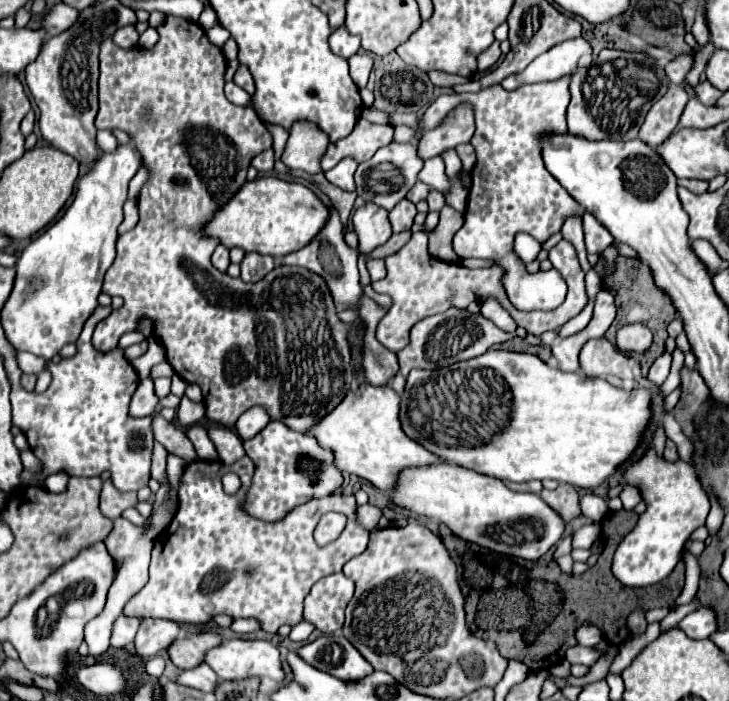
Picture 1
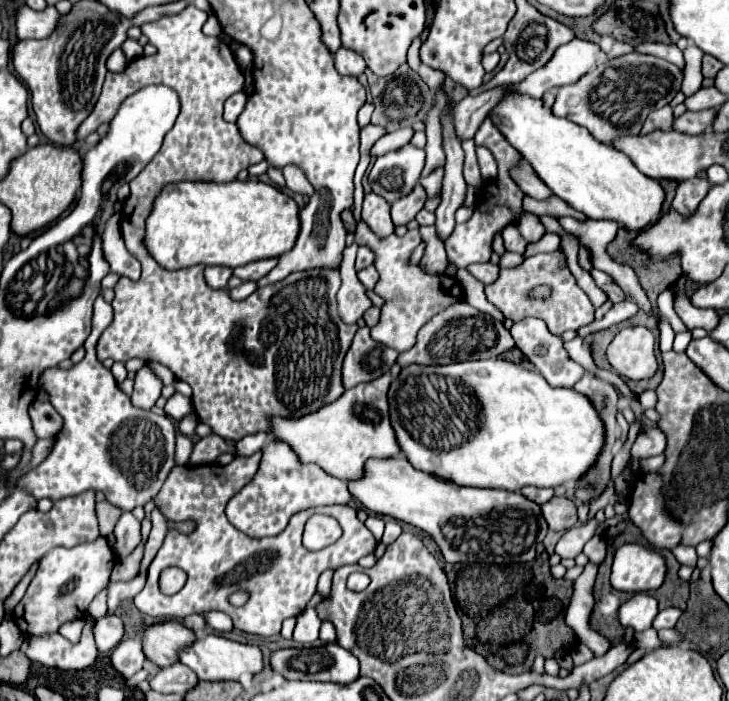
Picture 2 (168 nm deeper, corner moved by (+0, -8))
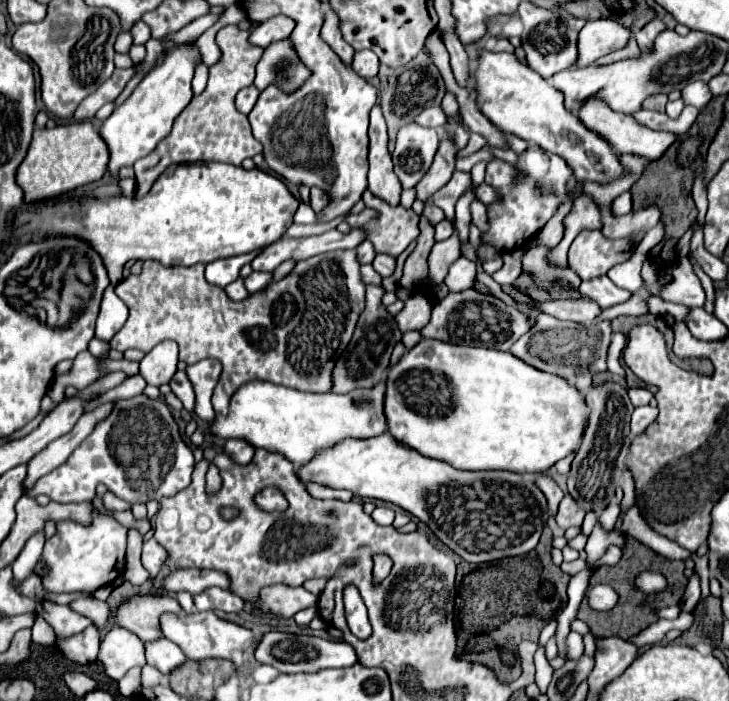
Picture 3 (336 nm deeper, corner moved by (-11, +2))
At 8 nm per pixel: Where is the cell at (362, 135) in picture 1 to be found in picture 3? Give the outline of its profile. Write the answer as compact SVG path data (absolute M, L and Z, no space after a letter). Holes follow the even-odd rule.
M431 106L431 108L425 108L419 114L419 118L415 118L415 122L423 124L425 128L441 128L443 124L447 124L447 116L441 110L441 106Z

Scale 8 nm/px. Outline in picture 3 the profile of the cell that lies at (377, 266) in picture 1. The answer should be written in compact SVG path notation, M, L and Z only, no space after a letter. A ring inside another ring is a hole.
M377 254L375 260L373 260L373 268L375 268L383 278L387 278L387 276L393 274L395 262L397 262L395 256L389 256L389 254Z

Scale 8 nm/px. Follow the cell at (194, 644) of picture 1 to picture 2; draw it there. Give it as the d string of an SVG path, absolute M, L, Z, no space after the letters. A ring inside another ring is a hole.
M182 622L154 624L144 634L144 654L160 668L180 662L180 652L196 642L196 634Z

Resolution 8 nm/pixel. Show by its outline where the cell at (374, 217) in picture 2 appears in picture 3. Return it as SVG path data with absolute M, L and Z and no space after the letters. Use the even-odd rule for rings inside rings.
M379 104L371 110L369 126L369 190L389 204L397 204L401 196L401 184L393 172L391 154L387 150L387 124Z

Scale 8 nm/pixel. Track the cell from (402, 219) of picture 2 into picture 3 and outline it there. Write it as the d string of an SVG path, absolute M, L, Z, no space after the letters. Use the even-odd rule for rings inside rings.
M443 132L441 142L439 142L439 150L435 154L435 160L433 160L429 172L415 186L417 188L417 198L421 202L431 198L443 184L447 184L447 180L451 180L451 174L455 170L455 158L457 158L455 140L449 132Z

